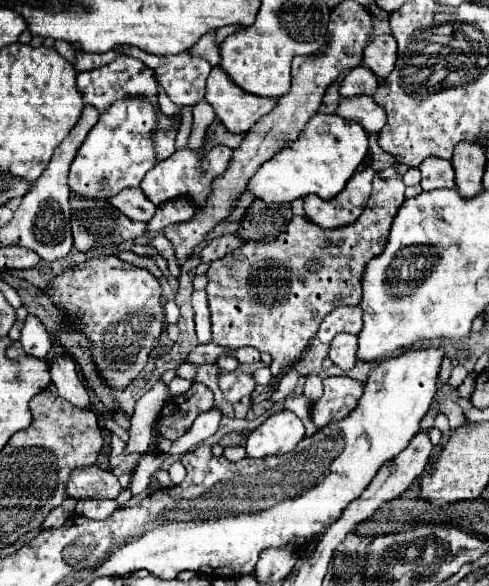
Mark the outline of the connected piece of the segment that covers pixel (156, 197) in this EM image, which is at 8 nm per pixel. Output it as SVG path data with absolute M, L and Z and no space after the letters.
M206 135L202 141L202 147L198 149L176 149L168 159L162 159L160 163L154 165L154 169L148 171L148 177L144 177L140 189L148 195L148 199L156 205L176 199L176 197L188 197L196 207L204 207L210 193L212 193L212 183L216 177L220 177L232 159L232 149L226 145L212 145L208 147L210 137Z

